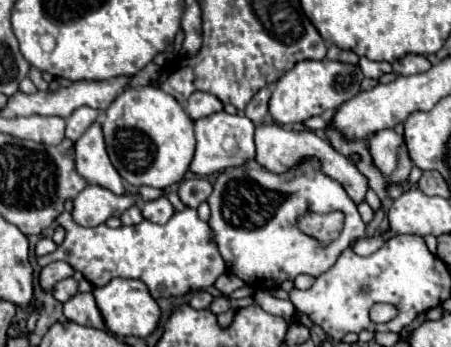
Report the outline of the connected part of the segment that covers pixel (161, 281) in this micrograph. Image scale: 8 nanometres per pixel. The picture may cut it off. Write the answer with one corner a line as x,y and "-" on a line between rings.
195,209
175,213
165,225
143,219
139,225
121,225
117,229
109,229
107,225
81,227
73,223
72,214
68,211
61,213
56,221
66,231
65,241
51,255
39,257
37,263
45,267
51,261
67,261
95,287
105,287
117,277
139,279
149,287
155,299
183,297
189,291
211,287
215,279
225,273
225,263
211,239
211,229
197,217

